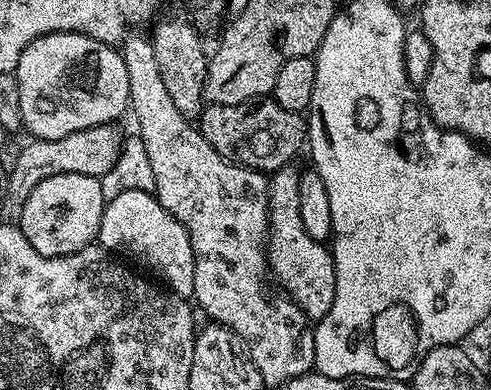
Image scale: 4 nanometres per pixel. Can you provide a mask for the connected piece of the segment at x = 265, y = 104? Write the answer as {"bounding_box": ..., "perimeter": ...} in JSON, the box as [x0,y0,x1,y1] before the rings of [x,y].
{"bounding_box":[197,96,307,175],"perimeter":[[[270,96],[260,97],[254,101],[237,103],[236,105],[208,104],[197,118],[197,128],[205,135],[205,139],[227,161],[237,165],[244,165],[247,169],[258,169],[264,175],[270,175],[276,169],[292,164],[299,153],[299,148],[304,148],[307,141],[307,122],[304,114],[285,111]]]}

